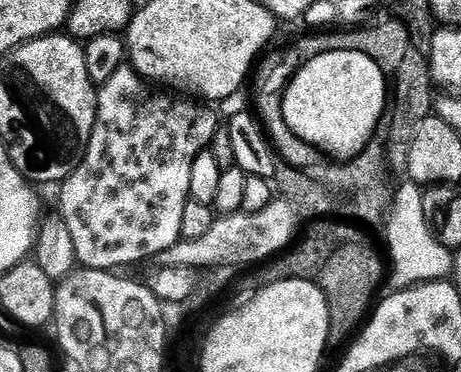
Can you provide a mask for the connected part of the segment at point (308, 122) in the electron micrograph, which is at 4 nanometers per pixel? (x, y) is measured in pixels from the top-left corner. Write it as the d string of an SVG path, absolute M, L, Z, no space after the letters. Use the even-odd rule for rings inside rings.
M356 47L336 49L330 53L322 51L304 62L294 72L293 80L285 88L283 115L287 119L287 127L291 127L291 131L299 135L301 141L312 145L322 154L330 153L333 157L356 159L368 149L369 142L374 140L376 133L373 132L385 113L385 80L385 70L379 68L365 53L360 53Z

